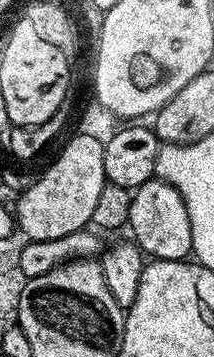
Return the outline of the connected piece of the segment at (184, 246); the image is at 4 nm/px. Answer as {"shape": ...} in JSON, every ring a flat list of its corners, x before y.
{"shape":[[151,179,139,189,133,190,131,209,128,211,129,236,147,258,156,261,184,261,192,253,192,223,188,219,188,207,166,181]]}

